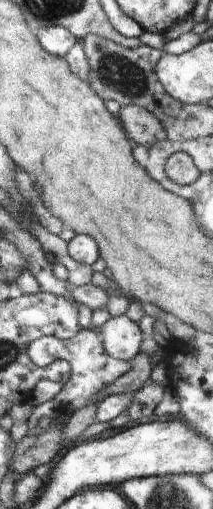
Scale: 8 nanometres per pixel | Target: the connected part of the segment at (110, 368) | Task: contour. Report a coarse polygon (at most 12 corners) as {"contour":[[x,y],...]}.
{"contour":[[82,328],[66,340],[34,339],[37,367],[70,366],[53,398],[56,415],[96,403],[132,368],[106,352],[99,334]]}

